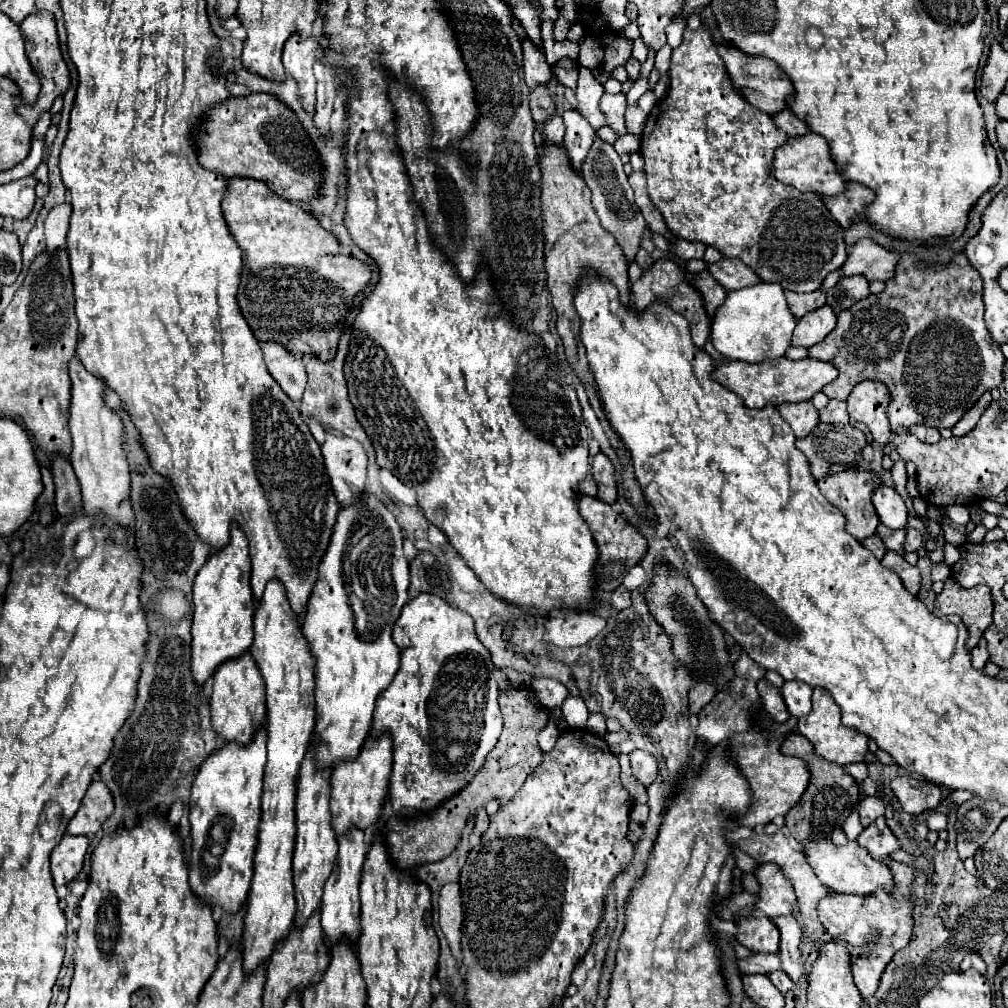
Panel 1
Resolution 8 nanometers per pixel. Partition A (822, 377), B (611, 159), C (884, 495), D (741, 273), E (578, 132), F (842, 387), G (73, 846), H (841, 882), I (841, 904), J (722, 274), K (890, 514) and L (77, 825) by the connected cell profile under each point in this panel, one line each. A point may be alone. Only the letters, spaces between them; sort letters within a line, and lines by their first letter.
A
B
C K
D J
E
F
G
H
I
L

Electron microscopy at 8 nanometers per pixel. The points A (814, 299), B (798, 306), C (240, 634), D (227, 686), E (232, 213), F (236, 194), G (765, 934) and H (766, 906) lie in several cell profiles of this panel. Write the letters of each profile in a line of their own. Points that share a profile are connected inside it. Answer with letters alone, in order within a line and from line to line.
A B
C
D
E F
G
H

